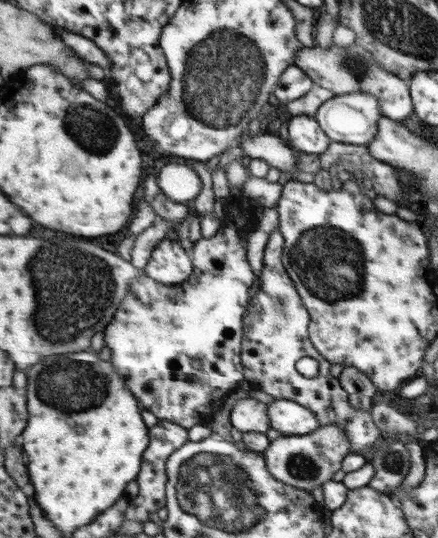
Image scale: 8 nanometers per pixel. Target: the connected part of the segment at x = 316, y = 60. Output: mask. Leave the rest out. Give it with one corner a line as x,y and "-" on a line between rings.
334,40
326,49
316,44
312,48
303,46
296,55
295,65
307,73
315,84
329,88
336,96
353,92
367,92
374,95
382,105
384,115
391,119
403,121
414,111
409,82
387,71
386,67
377,63
376,55
373,55
372,51
367,51
362,45
353,47
353,51
347,51
347,47
339,47

